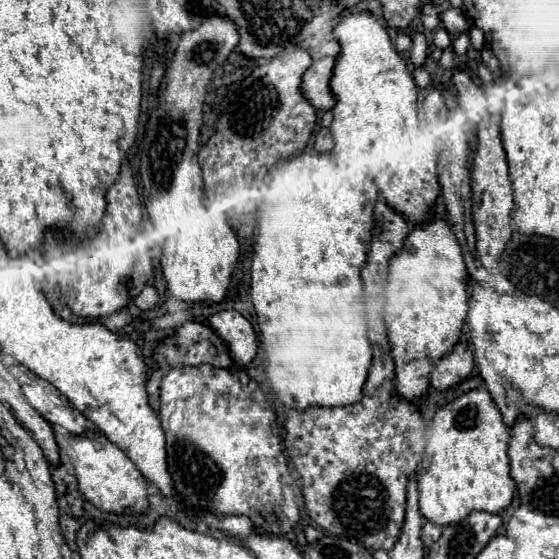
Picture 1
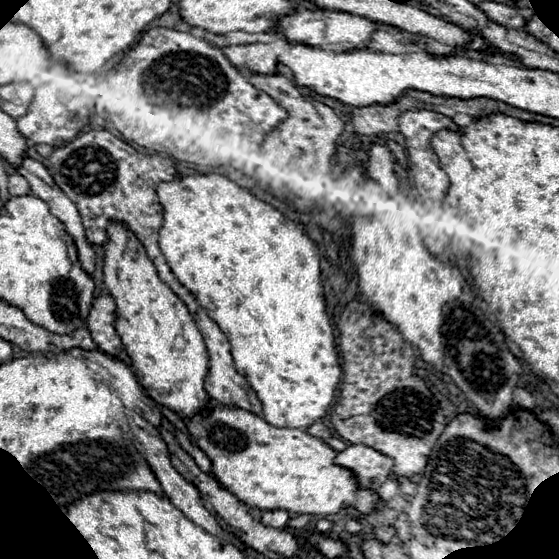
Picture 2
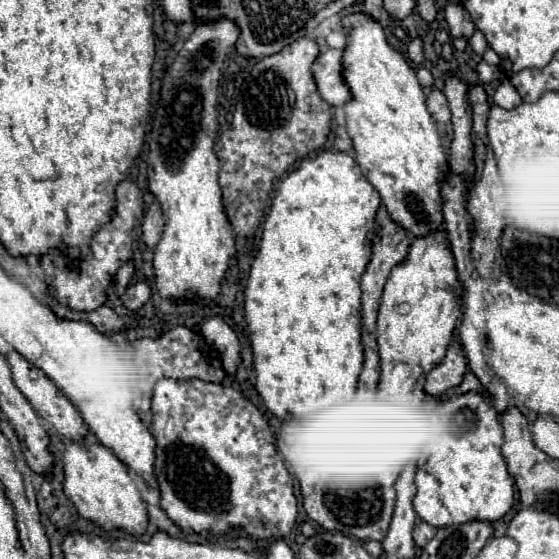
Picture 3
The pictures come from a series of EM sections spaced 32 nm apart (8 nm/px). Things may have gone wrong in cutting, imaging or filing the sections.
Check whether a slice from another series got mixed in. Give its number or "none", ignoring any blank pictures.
none

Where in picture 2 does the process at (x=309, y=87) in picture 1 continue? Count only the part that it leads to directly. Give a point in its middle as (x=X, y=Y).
(x=370, y=467)

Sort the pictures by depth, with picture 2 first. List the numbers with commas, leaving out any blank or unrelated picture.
2, 3, 1

